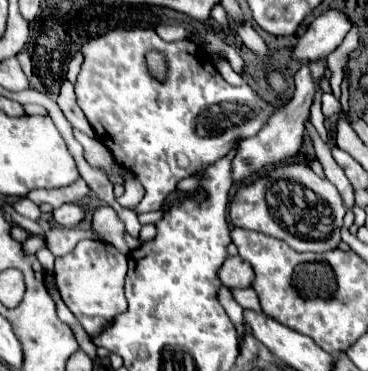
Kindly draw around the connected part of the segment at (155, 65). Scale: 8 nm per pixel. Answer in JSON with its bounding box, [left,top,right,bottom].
[147,52,165,78]

